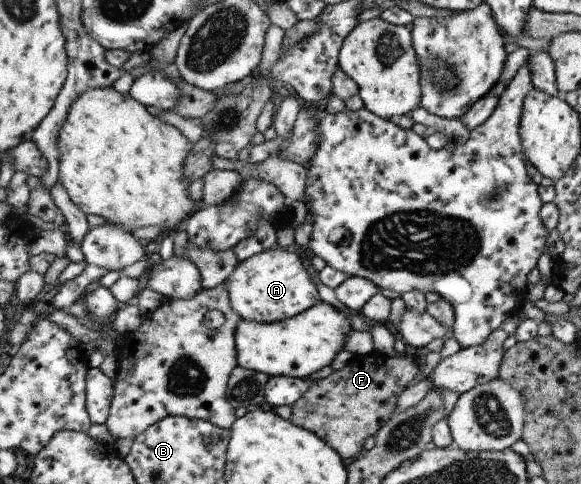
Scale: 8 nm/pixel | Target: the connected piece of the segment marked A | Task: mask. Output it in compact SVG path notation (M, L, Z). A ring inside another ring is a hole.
M286 248L265 250L239 261L225 284L230 291L232 309L249 321L285 321L320 303L320 291L304 267L304 262L293 251L286 251Z

